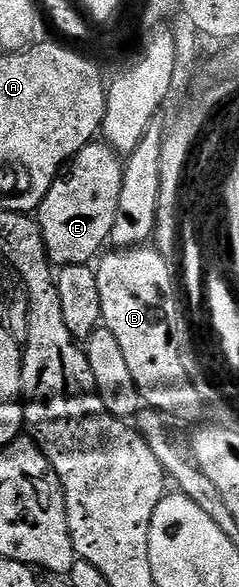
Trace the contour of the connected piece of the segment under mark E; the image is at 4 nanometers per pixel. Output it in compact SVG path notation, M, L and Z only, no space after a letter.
M91 142L79 149L79 153L69 160L35 212L49 261L54 268L74 267L80 263L89 265L102 254L101 246L109 243L111 224L115 221L115 213L119 209L119 189L123 189L123 159L108 143Z

